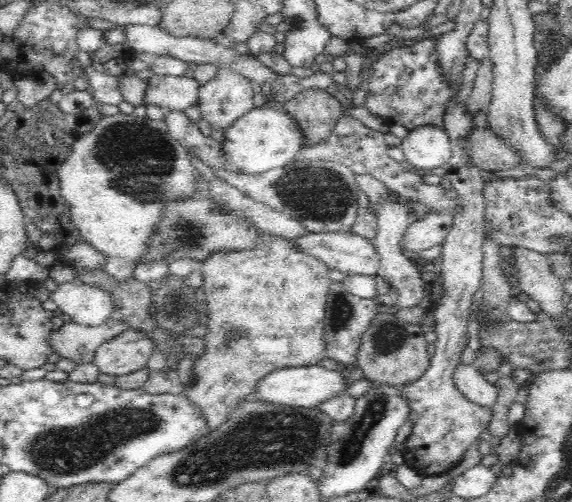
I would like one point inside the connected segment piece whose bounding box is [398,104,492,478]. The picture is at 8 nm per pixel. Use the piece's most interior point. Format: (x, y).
(445, 423)

